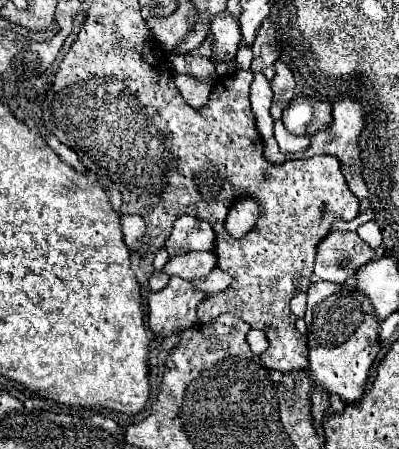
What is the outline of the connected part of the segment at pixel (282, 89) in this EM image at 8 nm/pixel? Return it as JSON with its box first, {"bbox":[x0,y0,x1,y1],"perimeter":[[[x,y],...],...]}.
{"bbox":[270,61,296,119],"perimeter":[[[278,61],[276,63],[276,75],[272,79],[272,91],[274,91],[274,101],[272,101],[272,107],[270,107],[270,113],[274,119],[280,119],[282,117],[282,109],[290,103],[290,99],[294,97],[294,87],[296,87],[296,81],[294,81],[294,75],[292,75],[292,69],[288,67],[288,63],[284,61]]]}

